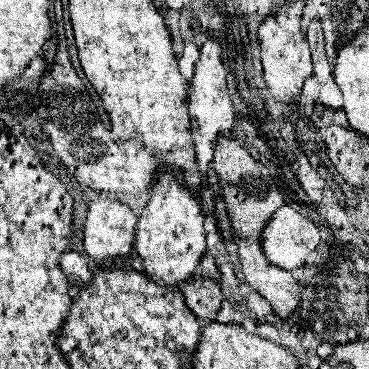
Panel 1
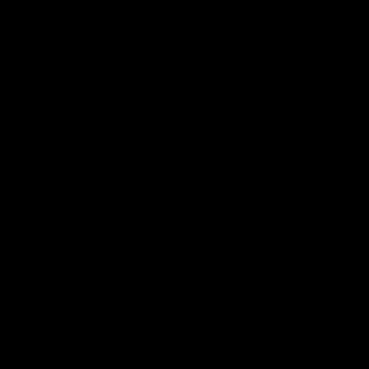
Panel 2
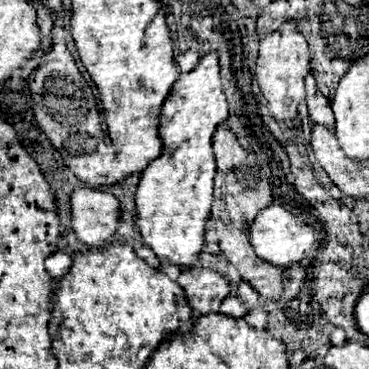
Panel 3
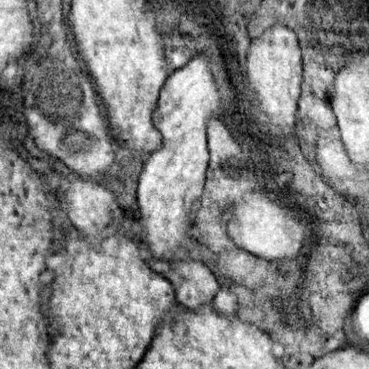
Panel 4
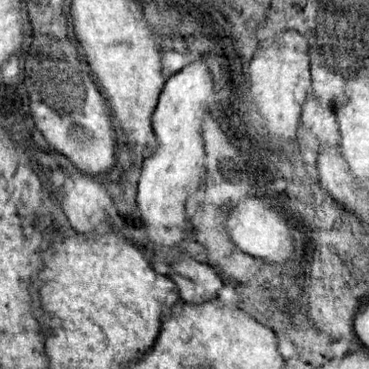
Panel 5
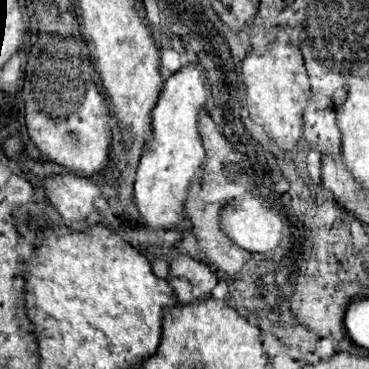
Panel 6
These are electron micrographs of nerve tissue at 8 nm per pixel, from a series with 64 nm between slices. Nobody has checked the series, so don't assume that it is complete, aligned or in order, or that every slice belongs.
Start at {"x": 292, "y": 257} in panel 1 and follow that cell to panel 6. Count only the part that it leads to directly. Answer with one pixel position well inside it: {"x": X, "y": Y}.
{"x": 258, "y": 230}

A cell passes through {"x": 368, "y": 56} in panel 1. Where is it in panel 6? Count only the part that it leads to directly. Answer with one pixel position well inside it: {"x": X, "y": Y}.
{"x": 368, "y": 123}

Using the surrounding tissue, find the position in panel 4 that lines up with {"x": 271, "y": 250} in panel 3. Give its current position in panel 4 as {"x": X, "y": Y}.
{"x": 264, "y": 243}

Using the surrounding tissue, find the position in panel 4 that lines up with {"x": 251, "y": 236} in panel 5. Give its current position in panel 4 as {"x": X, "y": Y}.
{"x": 246, "y": 231}

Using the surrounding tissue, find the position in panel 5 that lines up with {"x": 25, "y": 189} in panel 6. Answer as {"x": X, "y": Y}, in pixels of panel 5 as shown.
{"x": 32, "y": 184}

